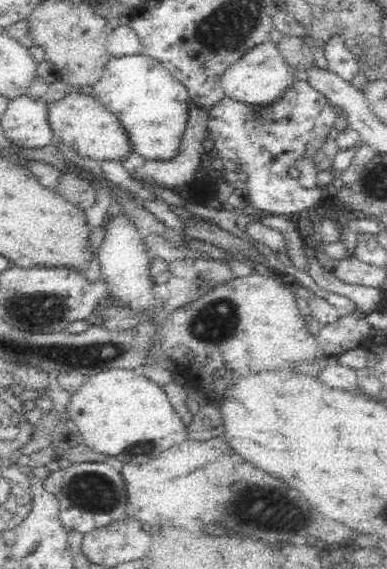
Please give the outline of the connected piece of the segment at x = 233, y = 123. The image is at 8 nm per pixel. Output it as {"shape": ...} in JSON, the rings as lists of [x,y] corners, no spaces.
{"shape":[[[295,80],[295,83],[285,89],[285,93],[273,101],[271,105],[247,105],[236,99],[224,95],[223,99],[213,105],[208,111],[208,135],[213,140],[214,148],[218,151],[218,157],[227,165],[238,166],[247,174],[247,198],[250,201],[251,214],[263,213],[263,215],[283,215],[283,213],[297,213],[304,209],[311,209],[321,197],[321,189],[303,187],[295,178],[289,176],[289,167],[295,167],[296,159],[305,156],[315,157],[317,150],[329,138],[332,125],[337,112],[336,107],[327,99],[327,96],[319,93],[311,87],[308,80]]]}

